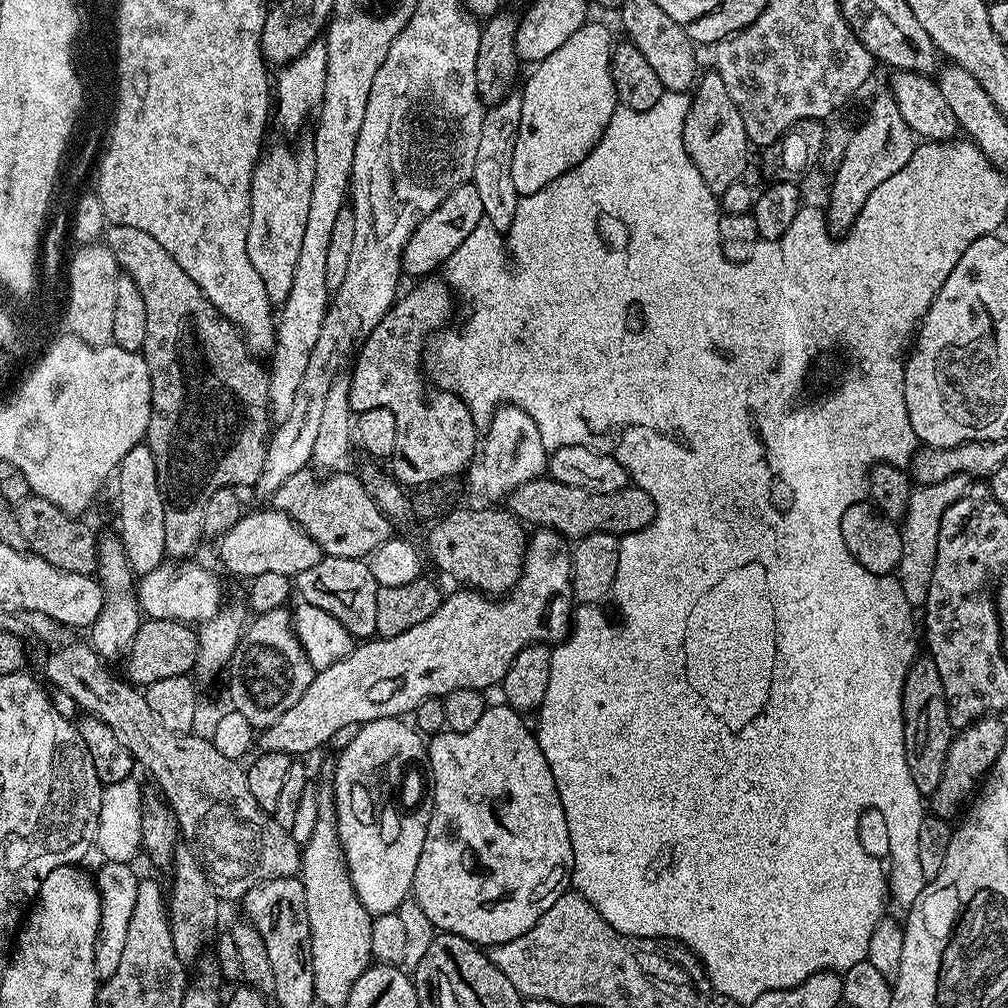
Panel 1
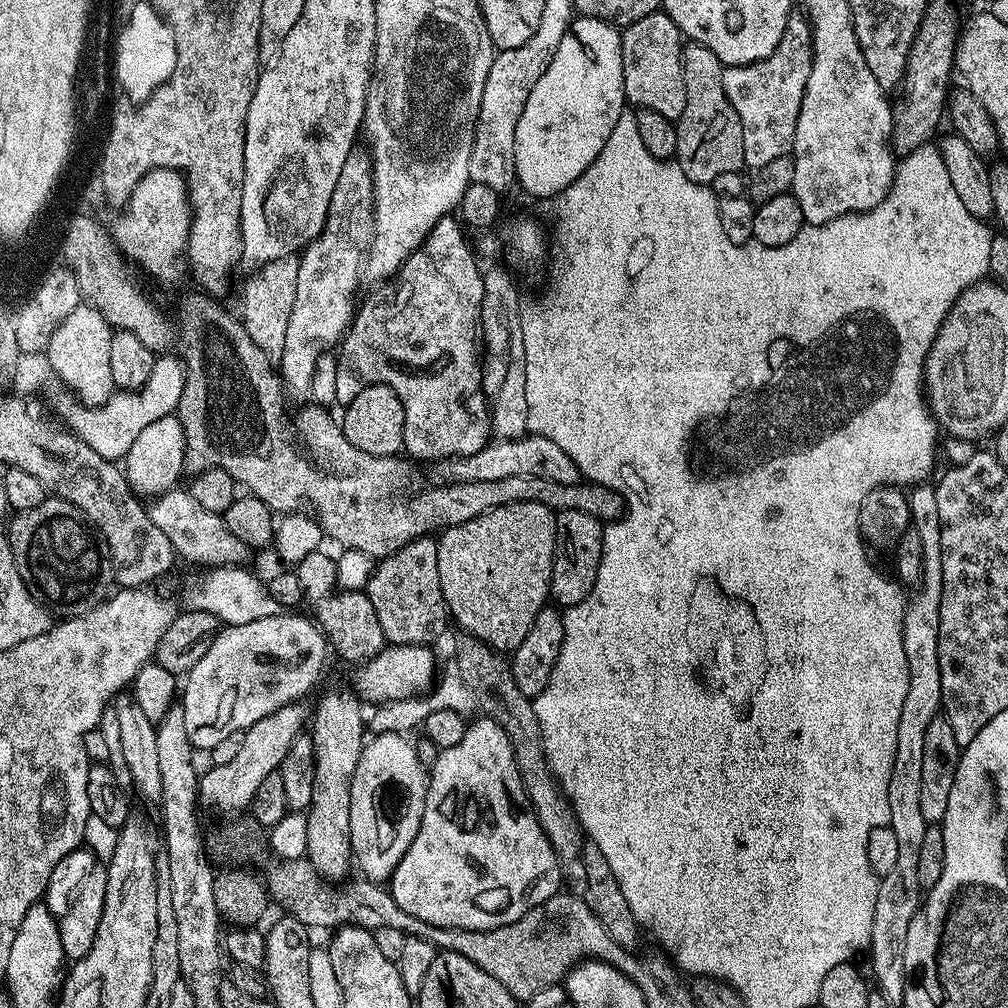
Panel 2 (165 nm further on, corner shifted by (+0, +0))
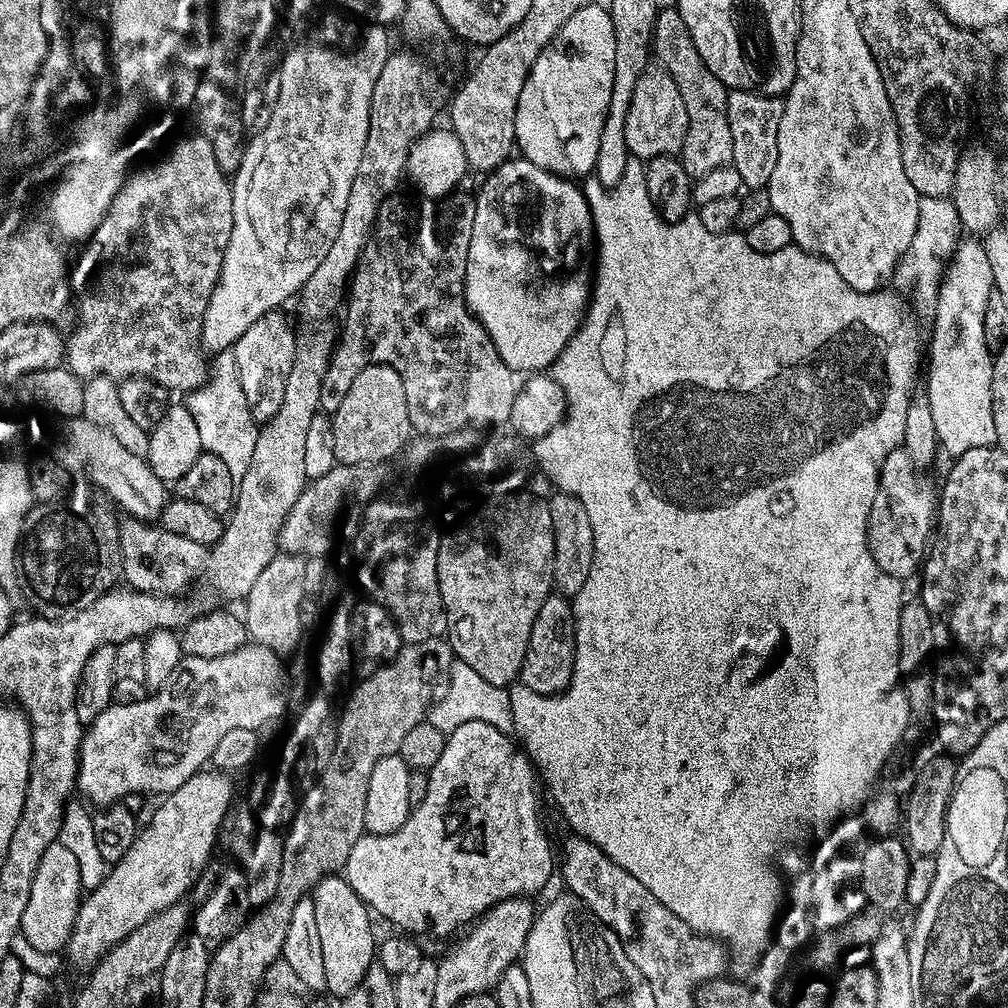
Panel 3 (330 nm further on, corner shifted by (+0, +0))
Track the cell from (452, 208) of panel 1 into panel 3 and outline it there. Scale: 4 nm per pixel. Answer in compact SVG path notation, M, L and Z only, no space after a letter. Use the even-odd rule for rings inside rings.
M509 158L504 164L487 173L483 177L484 185L480 192L475 193L476 209L474 210L474 234L470 234L470 250L468 251L468 261L466 262L466 278L464 279L464 300L468 304L468 309L472 315L480 321L480 325L486 330L486 334L494 342L502 362L510 366L517 374L540 374L551 369L556 363L558 354L566 350L570 338L580 329L581 322L584 321L584 313L590 304L590 293L594 272L591 267L584 265L584 252L593 251L594 233L592 231L592 215L588 209L588 203L583 191L576 188L571 179L556 176L553 172L542 170L542 166L534 166L534 162L523 158Z

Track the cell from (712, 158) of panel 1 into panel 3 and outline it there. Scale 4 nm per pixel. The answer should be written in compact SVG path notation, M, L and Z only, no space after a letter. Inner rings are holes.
M675 6L661 7L657 11L652 50L655 59L660 59L657 60L659 67L665 68L670 78L674 78L678 94L682 94L682 102L686 102L688 129L682 153L686 174L695 178L710 174L710 170L718 170L718 166L731 164L734 138L730 138L730 118L726 114L729 89L712 73L710 66L702 62L702 54L698 54L698 46L694 46L694 38L690 38L690 29Z

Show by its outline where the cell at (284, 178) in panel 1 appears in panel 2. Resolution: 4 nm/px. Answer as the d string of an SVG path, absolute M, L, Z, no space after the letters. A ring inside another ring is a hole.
M287 256L259 265L244 284L244 305L239 315L246 334L263 352L278 354L286 346L286 326L290 326L290 313L294 311L294 294L298 294L298 266L296 256Z

